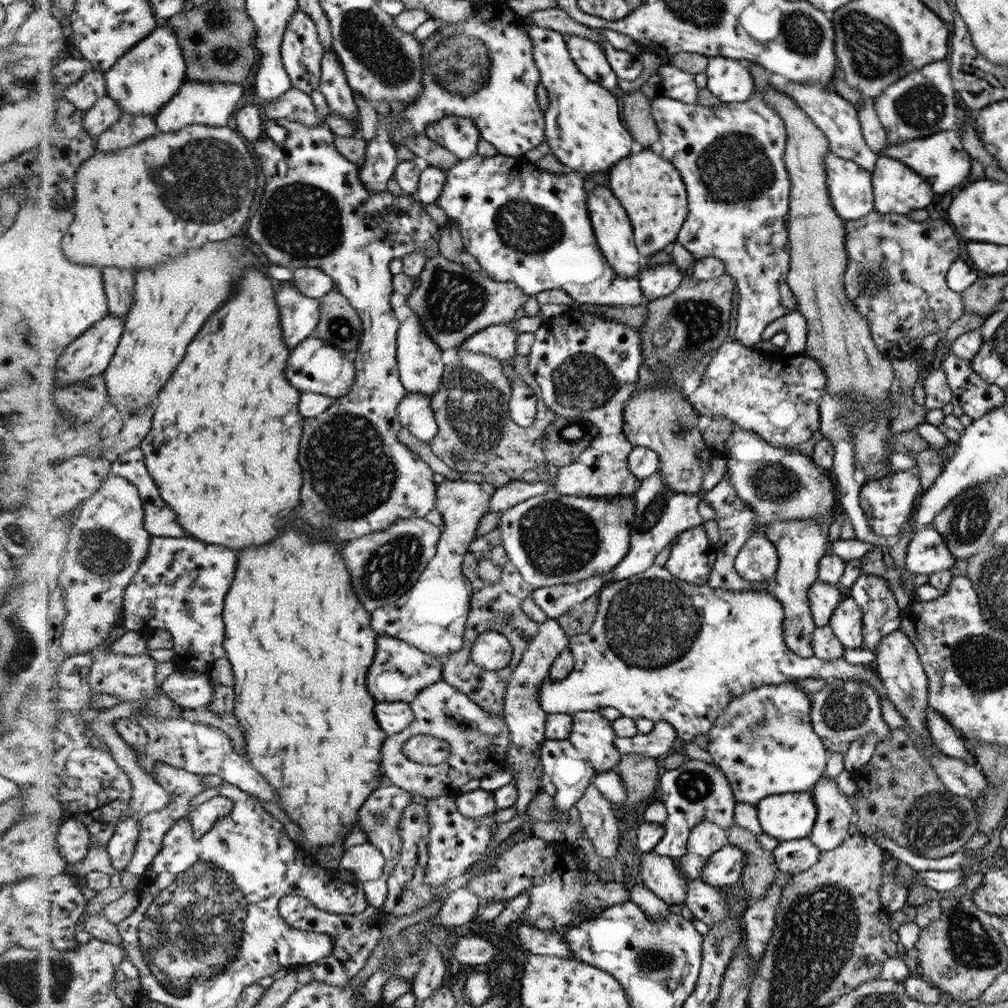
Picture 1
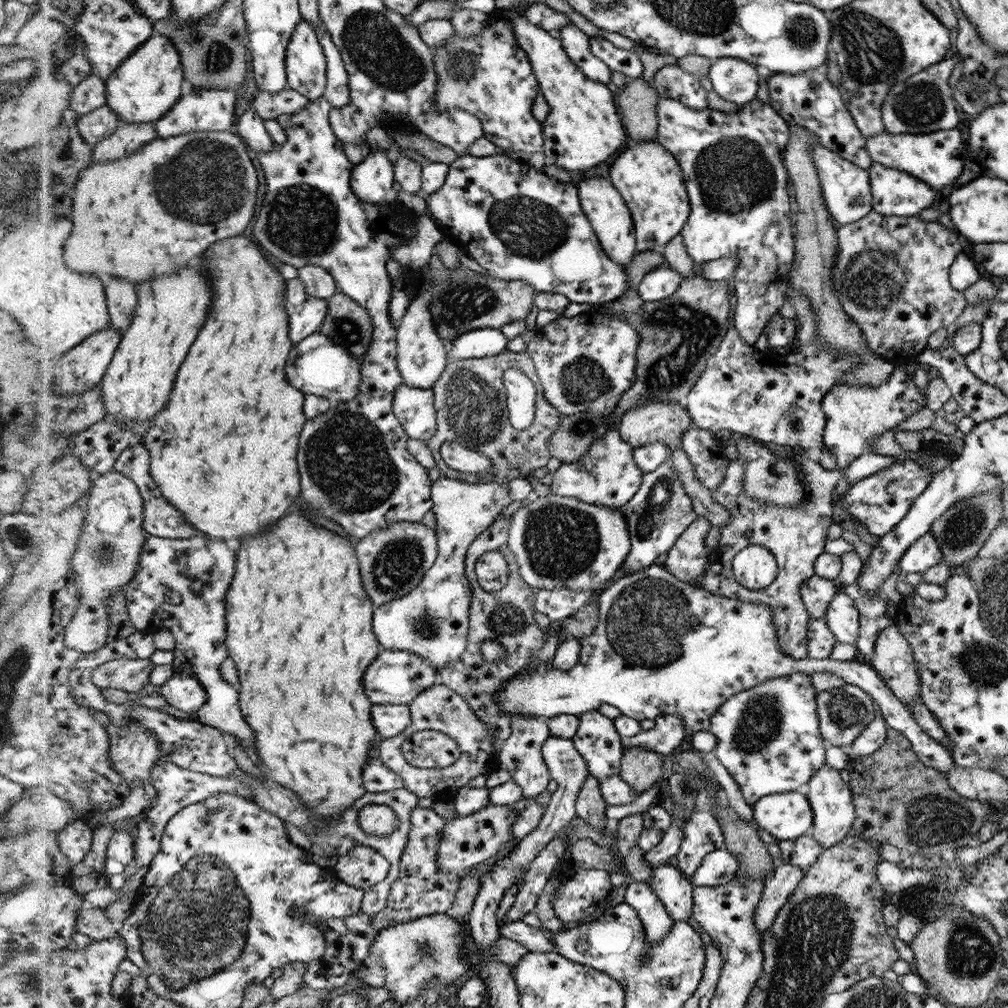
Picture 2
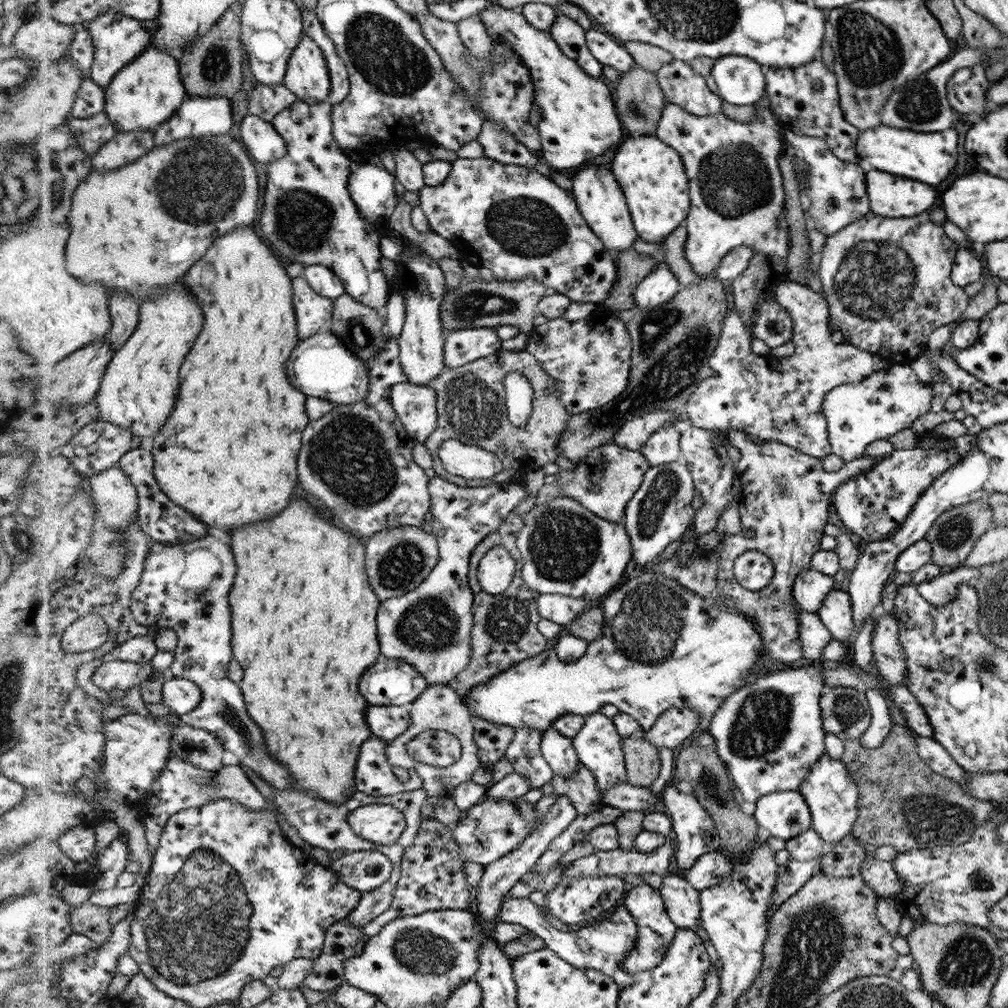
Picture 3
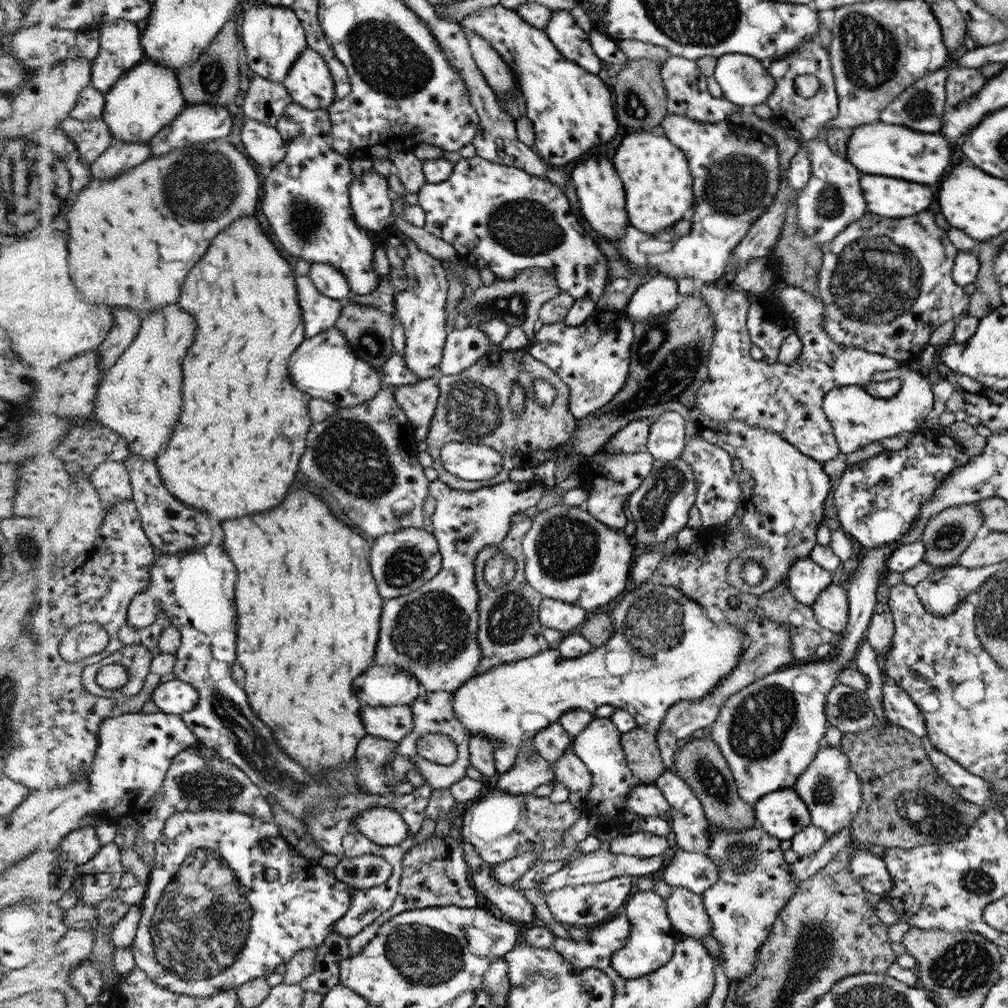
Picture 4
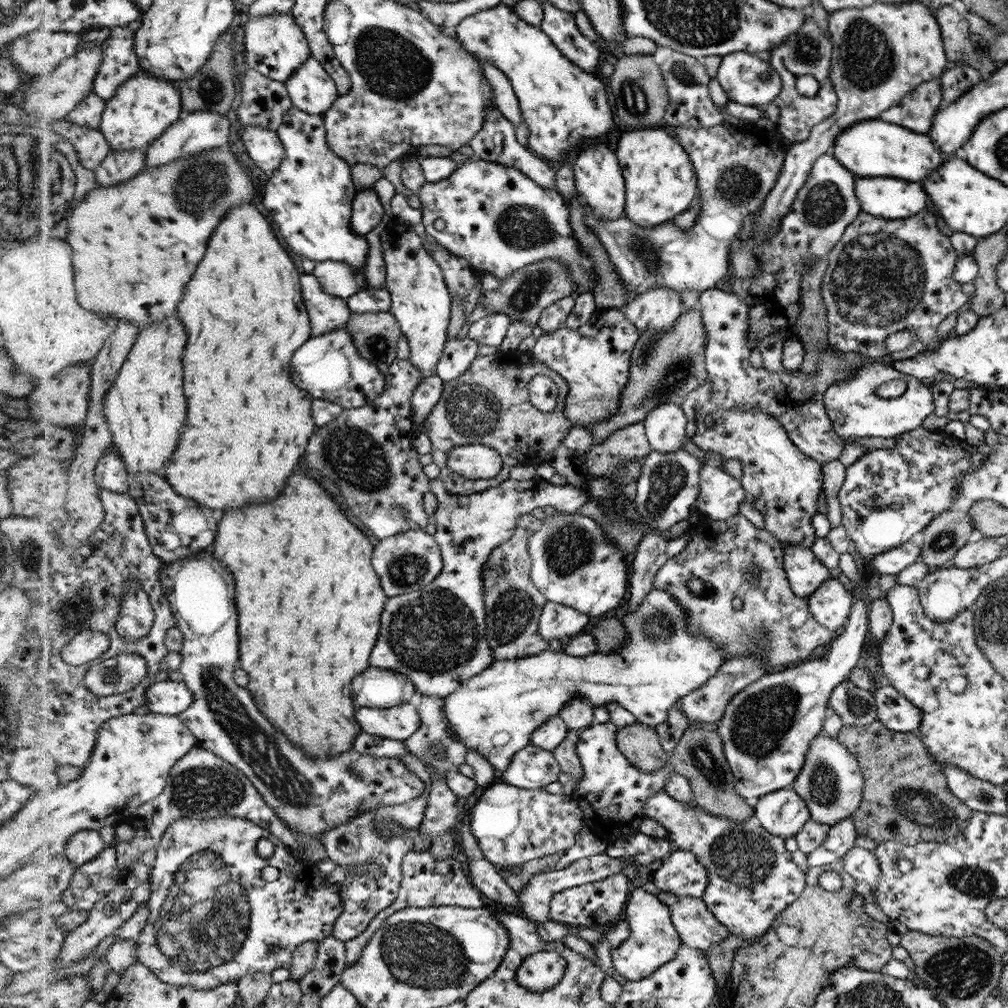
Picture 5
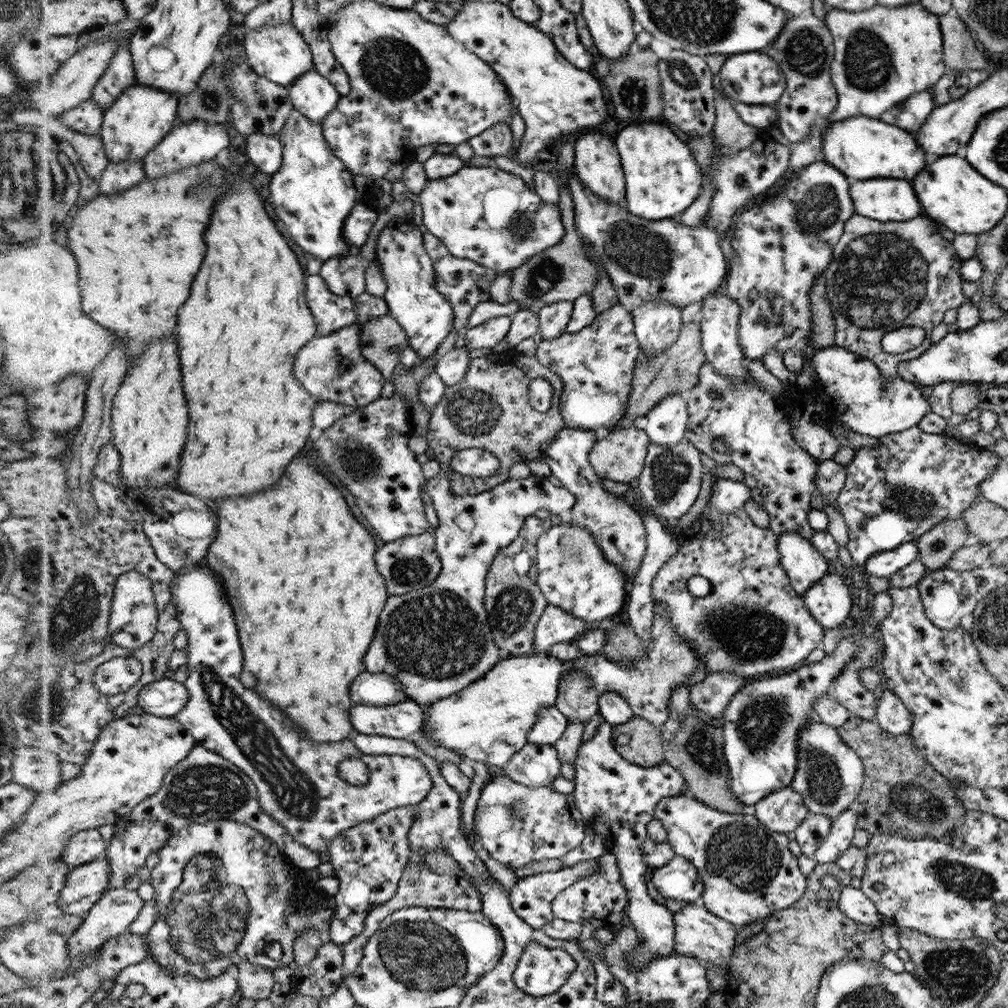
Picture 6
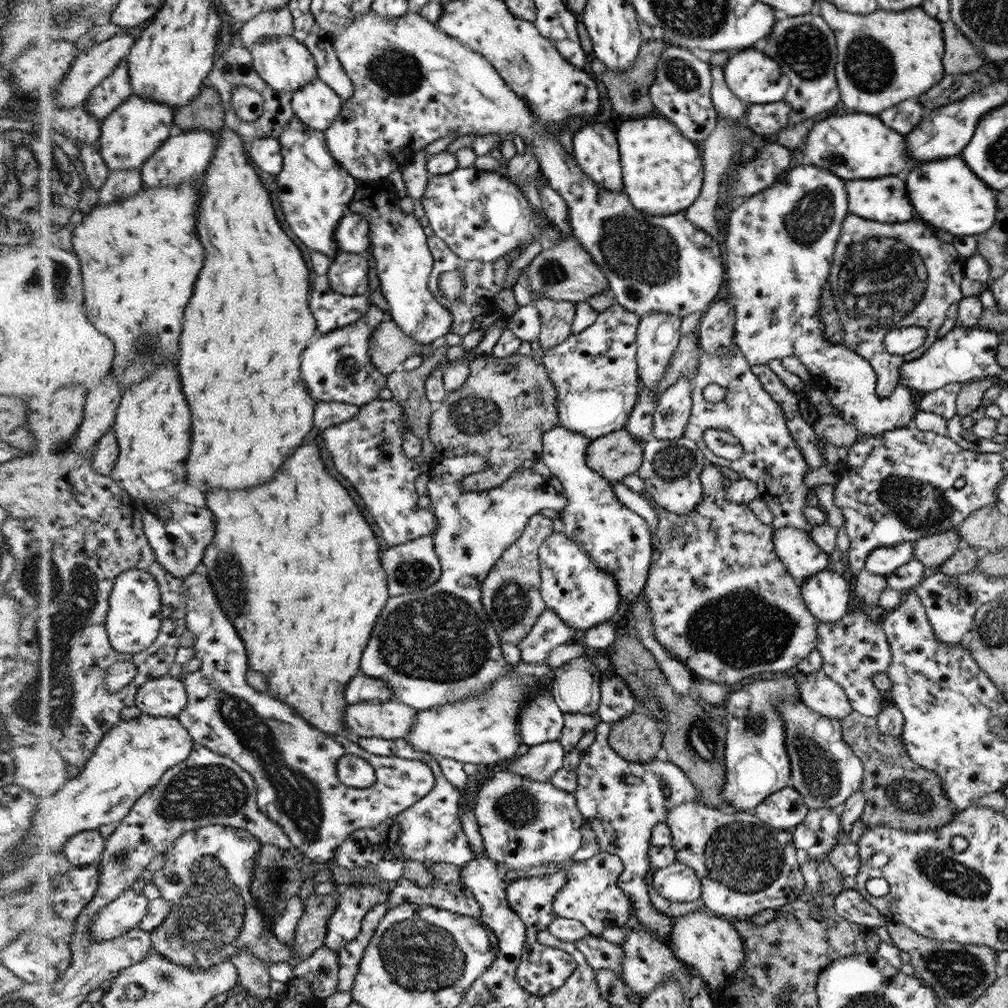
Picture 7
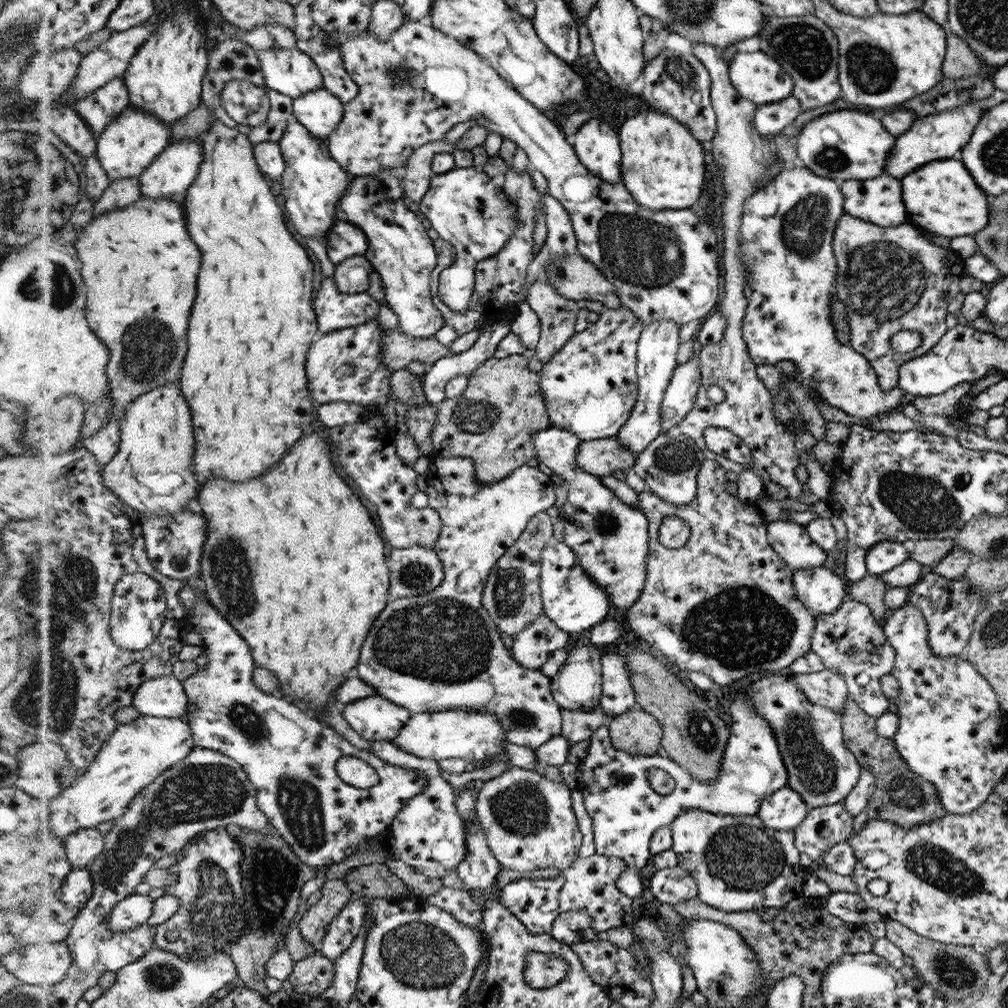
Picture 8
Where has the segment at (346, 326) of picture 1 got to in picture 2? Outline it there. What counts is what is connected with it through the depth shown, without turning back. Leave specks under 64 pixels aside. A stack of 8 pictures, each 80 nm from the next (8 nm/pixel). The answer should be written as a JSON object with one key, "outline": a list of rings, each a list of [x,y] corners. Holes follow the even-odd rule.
{"outline":[[[339,292],[326,302],[329,313],[318,332],[359,358],[367,354],[374,331],[371,314]]]}

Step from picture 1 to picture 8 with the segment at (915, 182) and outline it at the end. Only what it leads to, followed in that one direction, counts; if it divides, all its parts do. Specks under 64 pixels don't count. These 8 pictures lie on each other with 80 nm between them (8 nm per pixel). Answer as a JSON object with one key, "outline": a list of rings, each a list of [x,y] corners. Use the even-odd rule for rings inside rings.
{"outline":[[[882,174],[872,179],[843,181],[839,187],[845,198],[843,209],[846,214],[855,215],[856,218],[876,223],[878,226],[900,226],[902,222],[906,222],[900,180],[896,180],[893,176]]]}

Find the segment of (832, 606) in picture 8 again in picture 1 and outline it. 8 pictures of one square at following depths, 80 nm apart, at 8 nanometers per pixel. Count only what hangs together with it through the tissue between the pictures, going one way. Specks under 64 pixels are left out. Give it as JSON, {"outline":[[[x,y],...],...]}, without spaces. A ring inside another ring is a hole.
{"outline":[[[844,594],[842,604],[836,608],[831,620],[831,629],[845,648],[862,648],[862,609],[850,596]]]}

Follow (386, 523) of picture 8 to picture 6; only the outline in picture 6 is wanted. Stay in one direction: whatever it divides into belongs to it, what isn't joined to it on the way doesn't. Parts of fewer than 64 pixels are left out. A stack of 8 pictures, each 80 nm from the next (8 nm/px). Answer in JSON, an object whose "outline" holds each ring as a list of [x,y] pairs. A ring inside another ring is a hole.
{"outline":[[[393,394],[390,399],[377,399],[339,418],[324,430],[312,450],[350,490],[356,506],[366,512],[366,520],[384,543],[398,541],[411,534],[424,534],[428,530],[420,498],[420,488],[428,479],[424,478],[414,452],[408,450],[406,444],[410,434],[404,432],[410,432],[408,403],[402,394]]]}

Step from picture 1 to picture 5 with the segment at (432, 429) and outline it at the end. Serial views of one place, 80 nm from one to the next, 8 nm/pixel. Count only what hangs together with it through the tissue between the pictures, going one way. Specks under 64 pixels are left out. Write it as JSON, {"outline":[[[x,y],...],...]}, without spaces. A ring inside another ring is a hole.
{"outline":[[[438,375],[423,378],[411,397],[412,411],[418,418],[418,432],[424,432],[424,420],[438,405],[443,393],[443,380]]]}

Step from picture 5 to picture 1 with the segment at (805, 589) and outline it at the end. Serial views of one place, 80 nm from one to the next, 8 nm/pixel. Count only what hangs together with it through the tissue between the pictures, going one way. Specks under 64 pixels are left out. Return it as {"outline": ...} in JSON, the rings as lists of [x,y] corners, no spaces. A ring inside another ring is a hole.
{"outline":[[[820,580],[808,590],[810,595],[811,610],[816,625],[830,624],[830,620],[838,606],[842,604],[845,591],[838,585],[825,583]]]}

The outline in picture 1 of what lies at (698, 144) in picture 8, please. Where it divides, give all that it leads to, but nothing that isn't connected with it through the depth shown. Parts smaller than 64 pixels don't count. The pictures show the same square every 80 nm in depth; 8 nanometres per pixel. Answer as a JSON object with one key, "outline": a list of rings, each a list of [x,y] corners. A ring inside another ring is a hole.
{"outline":[[[639,148],[618,162],[610,172],[609,187],[619,198],[631,219],[635,243],[642,258],[663,250],[670,242],[678,240],[678,230],[687,220],[687,189],[682,175],[671,160],[655,154],[650,148]]]}

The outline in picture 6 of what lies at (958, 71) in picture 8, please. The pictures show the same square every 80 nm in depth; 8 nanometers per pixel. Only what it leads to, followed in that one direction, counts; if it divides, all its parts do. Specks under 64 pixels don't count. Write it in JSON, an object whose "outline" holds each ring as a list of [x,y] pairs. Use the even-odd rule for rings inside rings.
{"outline":[[[954,10],[947,12],[939,17],[939,23],[943,33],[943,60],[948,64],[948,69],[984,72],[984,53],[978,49],[974,52],[970,32],[957,13]]]}

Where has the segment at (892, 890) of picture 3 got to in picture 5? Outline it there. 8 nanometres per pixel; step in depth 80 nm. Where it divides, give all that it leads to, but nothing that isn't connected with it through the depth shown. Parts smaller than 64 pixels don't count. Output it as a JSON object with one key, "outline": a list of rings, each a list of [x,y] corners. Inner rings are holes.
{"outline":[[[854,846],[843,856],[842,861],[856,881],[864,881],[874,890],[878,888],[881,870],[873,851]]]}

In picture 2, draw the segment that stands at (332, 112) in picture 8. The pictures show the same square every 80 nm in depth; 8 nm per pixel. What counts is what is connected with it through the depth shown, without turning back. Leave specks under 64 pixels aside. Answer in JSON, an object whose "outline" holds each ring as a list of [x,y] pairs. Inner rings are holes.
{"outline":[[[301,20],[287,52],[288,89],[313,101],[326,88],[326,61],[312,23]]]}

